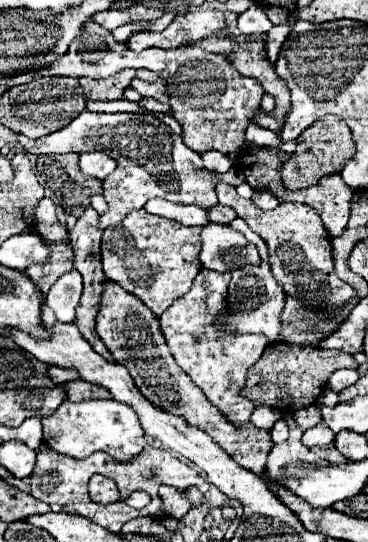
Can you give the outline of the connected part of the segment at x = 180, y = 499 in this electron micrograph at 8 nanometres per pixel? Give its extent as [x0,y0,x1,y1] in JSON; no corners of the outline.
[158,485,190,519]

